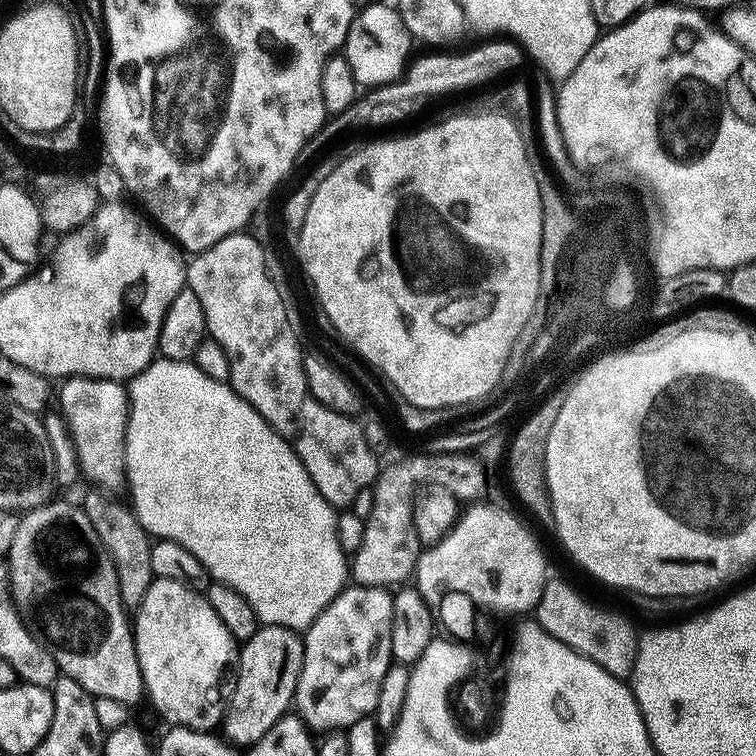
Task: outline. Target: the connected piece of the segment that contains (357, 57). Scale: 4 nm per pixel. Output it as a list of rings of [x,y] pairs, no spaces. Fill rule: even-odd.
[[[365,3],[357,11],[348,31],[342,55],[348,59],[357,85],[383,86],[399,81],[410,63],[414,47],[412,35],[406,30],[406,22],[402,22],[399,11],[391,3],[388,4]]]

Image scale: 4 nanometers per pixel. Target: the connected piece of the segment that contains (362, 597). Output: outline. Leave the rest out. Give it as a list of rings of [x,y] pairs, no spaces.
[[[359,586],[345,587],[343,592],[337,594],[332,601],[320,611],[318,618],[303,633],[304,641],[304,665],[298,678],[296,687],[296,699],[294,701],[295,711],[301,720],[308,725],[313,733],[332,734],[337,730],[347,730],[354,722],[358,722],[364,716],[372,716],[376,711],[378,702],[378,690],[382,690],[382,678],[386,678],[386,670],[392,663],[392,598],[393,593],[386,588],[361,588]]]

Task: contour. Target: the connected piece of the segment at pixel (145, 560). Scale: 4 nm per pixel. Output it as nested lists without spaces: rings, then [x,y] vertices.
[[[92,490],[92,493],[82,501],[82,507],[84,513],[90,518],[90,526],[94,526],[94,534],[98,534],[104,549],[108,551],[114,562],[114,570],[118,574],[118,594],[122,598],[125,609],[135,610],[140,607],[142,598],[146,598],[146,590],[150,590],[154,579],[150,566],[150,550],[153,541],[147,530],[140,524],[133,509],[127,503],[119,504],[108,496],[111,495]]]

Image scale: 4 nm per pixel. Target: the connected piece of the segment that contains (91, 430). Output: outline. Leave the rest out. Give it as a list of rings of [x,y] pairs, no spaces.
[[[70,376],[61,384],[64,385],[58,388],[58,412],[68,428],[79,471],[84,472],[92,486],[104,490],[123,489],[126,484],[124,439],[128,429],[127,387],[119,380],[103,380],[93,376]]]

